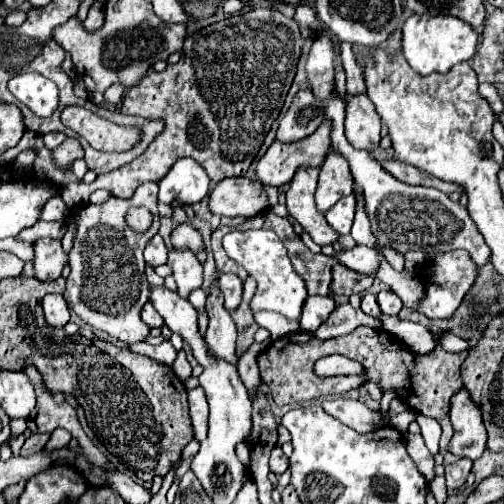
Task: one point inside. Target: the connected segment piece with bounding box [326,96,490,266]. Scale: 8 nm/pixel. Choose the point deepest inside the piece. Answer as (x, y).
(404, 217)

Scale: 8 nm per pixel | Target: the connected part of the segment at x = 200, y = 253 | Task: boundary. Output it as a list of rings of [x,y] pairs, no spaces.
[[[184,222],[184,224],[180,224],[180,226],[174,228],[174,232],[172,232],[172,246],[174,246],[174,248],[190,248],[190,250],[198,256],[200,262],[206,260],[206,250],[204,250],[202,236],[200,236],[200,232],[198,232],[192,224],[188,224],[188,222]]]

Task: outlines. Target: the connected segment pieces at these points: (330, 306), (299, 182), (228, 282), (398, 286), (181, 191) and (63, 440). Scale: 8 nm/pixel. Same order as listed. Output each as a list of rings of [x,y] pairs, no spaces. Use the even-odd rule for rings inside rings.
[[[308,296],[302,316],[300,316],[300,328],[304,332],[314,332],[336,308],[336,302],[332,296]]]
[[[300,168],[286,192],[286,208],[288,214],[310,234],[310,238],[320,244],[334,244],[340,234],[330,228],[324,214],[318,212],[314,204],[314,192],[318,184],[318,168]]]
[[[220,274],[218,284],[220,284],[220,290],[224,292],[226,308],[228,310],[236,310],[240,306],[240,302],[242,302],[244,282],[236,274]]]
[[[384,256],[382,258],[382,264],[380,264],[380,270],[378,270],[378,278],[390,288],[394,290],[394,294],[400,296],[400,300],[404,302],[404,306],[408,306],[410,310],[422,300],[424,296],[424,286],[422,282],[408,270],[404,272],[396,272],[386,260]]]
[[[180,158],[158,186],[158,202],[170,204],[172,200],[182,200],[184,204],[196,204],[210,192],[210,178],[196,160]]]
[[[56,428],[56,430],[52,432],[52,436],[50,436],[50,442],[46,444],[46,450],[62,448],[62,446],[66,446],[70,440],[72,440],[72,436],[70,436],[64,428]]]

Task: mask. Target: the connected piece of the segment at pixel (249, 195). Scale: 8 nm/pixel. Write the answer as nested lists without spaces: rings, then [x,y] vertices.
[[[224,178],[210,192],[210,212],[216,216],[252,218],[268,208],[262,182],[248,178]]]

